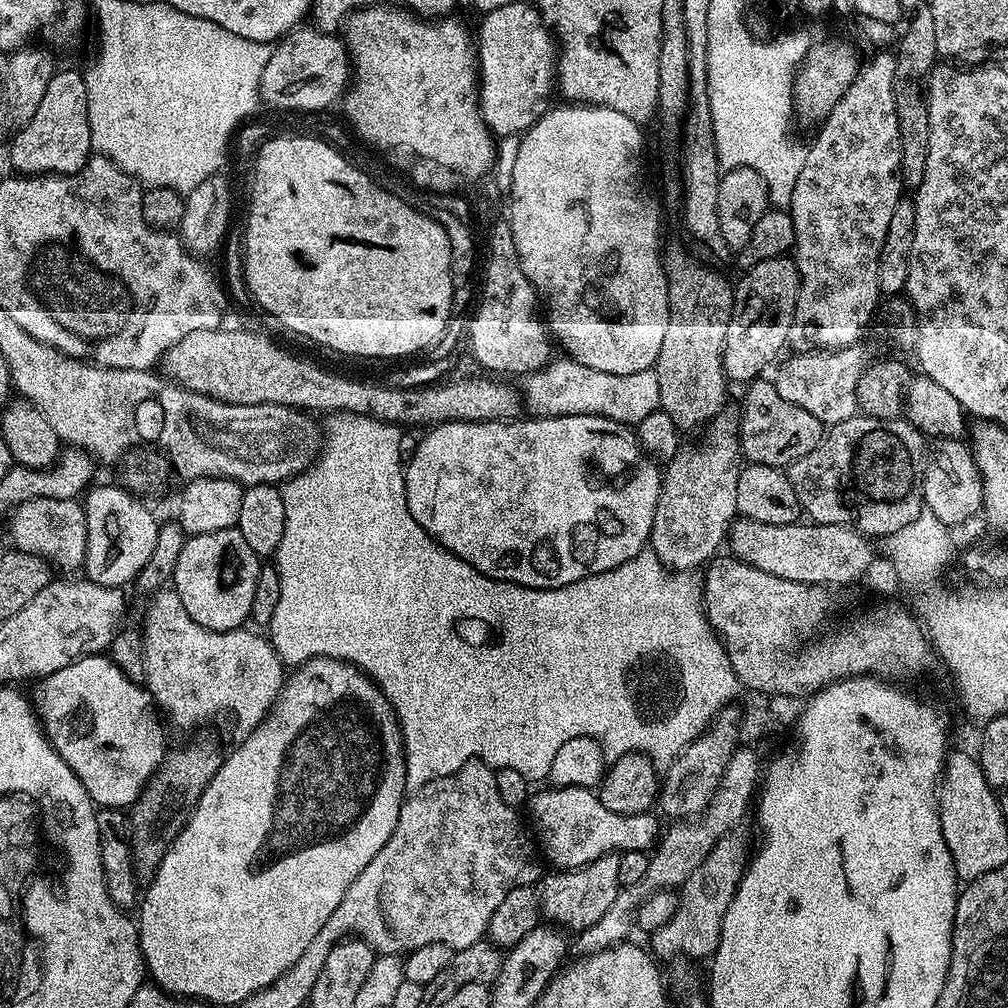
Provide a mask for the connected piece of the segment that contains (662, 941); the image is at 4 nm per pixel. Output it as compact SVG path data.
M737 830L722 837L703 866L684 883L683 888L679 889L680 905L674 918L670 918L670 922L657 932L651 933L650 951L653 957L661 961L671 961L672 952L677 952L680 955L677 957L680 958L708 958L715 953L720 945L720 927L724 915L730 906L732 896L740 887L740 879L744 877L744 869L750 859L748 840L742 833L743 831Z

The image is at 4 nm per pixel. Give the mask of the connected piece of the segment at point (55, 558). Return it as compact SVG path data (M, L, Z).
M34 498L22 502L10 513L12 521L8 532L17 549L41 556L49 565L57 569L65 568L65 573L72 574L75 568L83 569L88 554L88 513L79 499Z

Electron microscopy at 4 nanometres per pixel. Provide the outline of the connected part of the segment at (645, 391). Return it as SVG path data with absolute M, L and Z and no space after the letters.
M571 358L549 361L544 368L525 375L522 383L522 398L525 407L535 417L600 416L635 426L646 415L660 408L658 376L653 367L637 374L608 374L593 367L583 366Z

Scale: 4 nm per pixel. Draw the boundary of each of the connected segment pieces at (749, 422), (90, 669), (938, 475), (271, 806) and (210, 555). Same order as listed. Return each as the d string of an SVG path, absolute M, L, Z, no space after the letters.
M757 378L743 389L744 413L739 413L738 416L740 450L748 464L761 464L784 470L798 458L806 458L810 450L821 444L826 435L826 425L814 418L814 414L802 410L802 406L786 402L786 398L778 394L775 383L766 379Z
M108 654L83 656L37 684L34 707L44 735L78 774L92 803L121 810L135 804L166 751L165 725L147 687L126 678Z
M940 438L936 449L927 453L924 462L924 507L950 530L955 524L964 524L971 516L979 517L984 506L984 480L972 460L967 443L956 438Z
M313 656L293 672L296 673L285 679L284 689L264 721L247 733L244 741L229 756L227 753L221 759L218 774L214 774L206 790L202 790L192 817L184 823L184 828L166 850L156 873L147 881L148 888L146 884L143 889L138 904L138 927L144 966L156 987L163 988L173 997L201 996L212 1004L239 1006L247 996L274 983L283 972L294 966L294 962L298 962L298 958L302 958L314 934L318 934L326 918L338 910L338 902L342 902L346 890L350 890L350 882L366 870L370 858L386 846L390 834L394 834L394 826L398 826L400 807L406 799L406 766L404 736L400 733L400 723L391 702L384 697L384 692L372 677L344 660L335 660L333 656Z
M235 527L214 530L210 534L198 534L185 539L170 584L176 589L178 598L182 598L186 614L190 614L190 618L194 618L198 626L206 626L206 630L215 632L232 632L235 628L244 628L246 621L252 615L254 586L258 586L261 563L261 557L256 556L254 550L250 550L250 546L246 546L246 538L242 538L242 534Z

